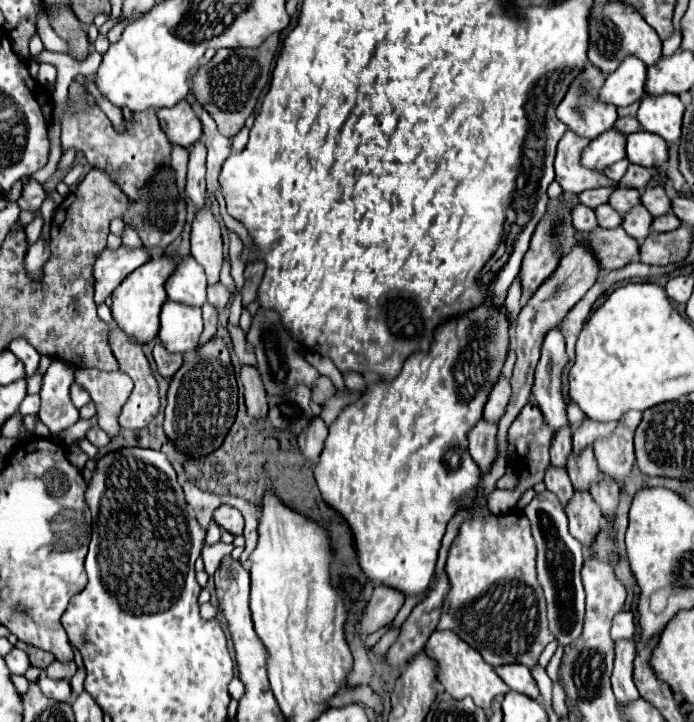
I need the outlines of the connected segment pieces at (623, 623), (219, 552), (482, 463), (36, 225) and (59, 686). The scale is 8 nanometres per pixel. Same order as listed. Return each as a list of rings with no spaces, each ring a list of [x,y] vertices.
[[[619,612],[615,614],[613,622],[611,622],[611,638],[619,640],[619,638],[633,638],[635,634],[635,622],[633,622],[633,614],[631,612]]]
[[[221,540],[212,546],[205,544],[201,552],[201,557],[204,562],[204,571],[207,572],[209,576],[213,576],[215,570],[219,568],[223,557],[226,554],[231,554],[233,549],[233,544],[225,544],[225,542],[221,542]]]
[[[481,420],[469,436],[469,452],[475,460],[475,464],[481,470],[481,476],[487,474],[495,462],[495,452],[497,452],[497,426],[487,424]]]
[[[37,216],[27,228],[25,228],[25,236],[27,236],[27,246],[31,246],[35,240],[39,240],[41,236],[41,228],[43,228],[43,220]]]
[[[45,672],[41,674],[39,678],[39,686],[43,688],[43,692],[53,698],[53,700],[59,700],[59,702],[67,702],[71,698],[71,686],[69,686],[69,680],[53,680],[49,678]]]

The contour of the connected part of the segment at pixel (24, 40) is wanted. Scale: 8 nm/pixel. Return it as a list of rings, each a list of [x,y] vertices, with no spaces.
[[[21,20],[21,24],[19,24],[15,30],[9,32],[13,52],[15,52],[23,62],[29,60],[29,40],[31,40],[33,34],[35,34],[35,24],[33,24],[31,20]]]

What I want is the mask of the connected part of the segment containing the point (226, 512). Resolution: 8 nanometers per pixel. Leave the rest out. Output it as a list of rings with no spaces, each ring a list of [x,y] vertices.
[[[227,504],[219,506],[219,508],[215,510],[215,514],[213,514],[213,520],[215,520],[221,528],[229,530],[229,532],[235,534],[235,536],[239,536],[239,534],[243,532],[243,516],[241,516],[241,512],[239,512],[237,508],[233,508],[233,506],[227,506]]]

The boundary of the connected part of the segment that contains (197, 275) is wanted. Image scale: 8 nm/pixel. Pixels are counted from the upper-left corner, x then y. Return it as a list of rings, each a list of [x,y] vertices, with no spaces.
[[[189,256],[183,264],[179,264],[173,276],[165,284],[169,300],[187,306],[203,306],[203,302],[207,302],[205,288],[207,288],[205,272],[195,262],[193,256]]]

